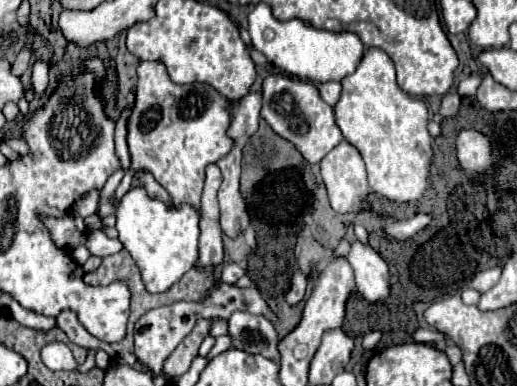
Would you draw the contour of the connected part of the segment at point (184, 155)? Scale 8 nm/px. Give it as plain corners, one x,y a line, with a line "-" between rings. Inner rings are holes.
139,61
135,107
133,107
133,113
129,117
129,127
127,127
127,145
129,145
129,155
131,155
131,167
125,173
121,185
117,187
115,199
119,201
127,193
127,189
131,187
131,181
141,171
149,171
169,191
169,195
177,207
181,203
189,203
191,207
199,209
201,189
203,189
203,181
205,181
205,167
209,163
215,163
221,157
225,157
233,145
233,141
227,137
227,127
231,121
231,115
225,105
227,105
227,101
213,87
203,85
203,83
175,85
169,79
169,73
161,61

